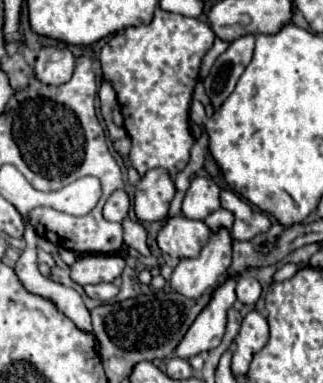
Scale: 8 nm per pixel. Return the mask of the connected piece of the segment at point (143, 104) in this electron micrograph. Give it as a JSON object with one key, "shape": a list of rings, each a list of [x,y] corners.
{"shape":[[[157,8],[151,24],[125,28],[103,46],[99,56],[103,80],[111,82],[117,92],[125,130],[131,138],[129,160],[139,176],[145,176],[151,168],[165,168],[175,180],[187,166],[195,142],[189,130],[191,96],[201,58],[213,46],[213,40],[215,36],[205,22]]]}

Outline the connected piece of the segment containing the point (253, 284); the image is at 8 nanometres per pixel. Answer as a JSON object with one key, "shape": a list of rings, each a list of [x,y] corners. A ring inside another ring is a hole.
{"shape":[[[249,274],[241,276],[237,282],[237,298],[243,304],[255,304],[259,300],[259,296],[261,296],[261,284]]]}

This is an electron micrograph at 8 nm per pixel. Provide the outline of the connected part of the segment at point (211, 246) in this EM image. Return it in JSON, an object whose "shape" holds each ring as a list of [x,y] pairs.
{"shape":[[[219,230],[217,234],[213,234],[209,238],[207,246],[201,250],[201,254],[197,258],[185,258],[179,262],[169,284],[175,292],[179,292],[183,296],[201,298],[203,294],[213,290],[213,286],[219,282],[219,276],[223,276],[229,270],[229,264],[231,264],[231,234],[229,234],[229,230]]]}

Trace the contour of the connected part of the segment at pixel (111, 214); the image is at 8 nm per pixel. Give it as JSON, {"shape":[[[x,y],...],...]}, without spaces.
{"shape":[[[117,190],[109,196],[107,204],[103,206],[103,216],[109,222],[121,222],[129,212],[129,196],[125,190]]]}

